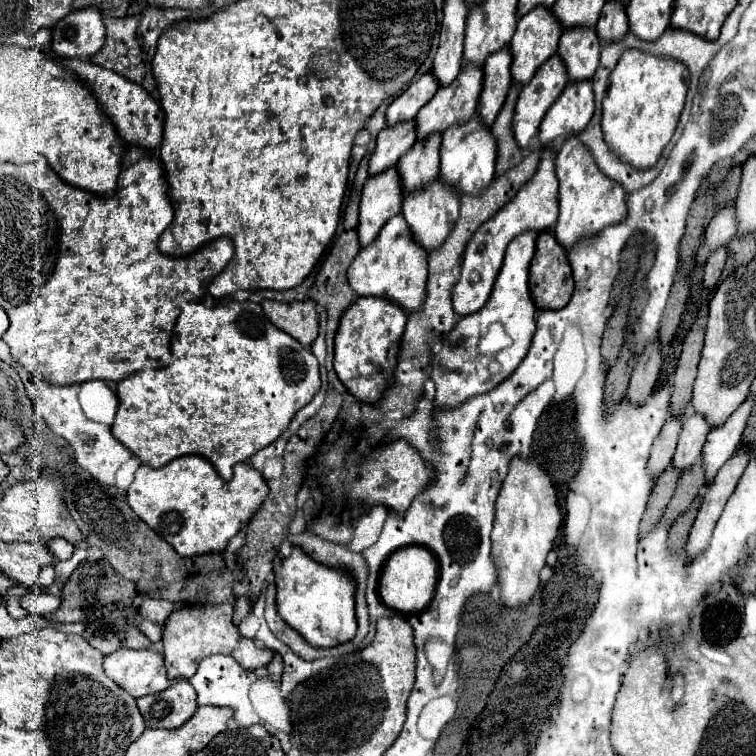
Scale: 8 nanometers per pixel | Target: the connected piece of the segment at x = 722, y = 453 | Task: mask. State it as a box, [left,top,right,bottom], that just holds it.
[702,395,754,487]

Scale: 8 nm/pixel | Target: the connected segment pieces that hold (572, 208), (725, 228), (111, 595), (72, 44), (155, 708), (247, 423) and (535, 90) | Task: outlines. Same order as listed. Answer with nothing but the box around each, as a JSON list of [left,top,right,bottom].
[[554,135,626,249],[706,205,736,251],[44,559,136,623],[52,7,104,57],[138,681,198,729],[112,301,320,479],[514,55,568,149]]

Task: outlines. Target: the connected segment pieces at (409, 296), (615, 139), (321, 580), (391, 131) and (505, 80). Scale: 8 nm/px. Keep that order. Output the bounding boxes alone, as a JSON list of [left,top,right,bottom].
[[348,215,426,309],[602,49,690,169],[274,547,354,647],[370,119,416,175],[478,45,512,125]]

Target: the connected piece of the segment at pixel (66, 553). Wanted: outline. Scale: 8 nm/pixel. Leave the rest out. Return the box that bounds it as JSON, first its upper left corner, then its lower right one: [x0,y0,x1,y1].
[48,539,74,561]

